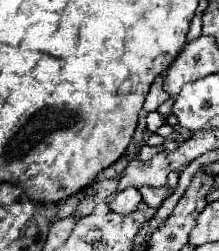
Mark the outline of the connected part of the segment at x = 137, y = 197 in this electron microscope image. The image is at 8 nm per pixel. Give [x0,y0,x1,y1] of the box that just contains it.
[109,188,141,214]

